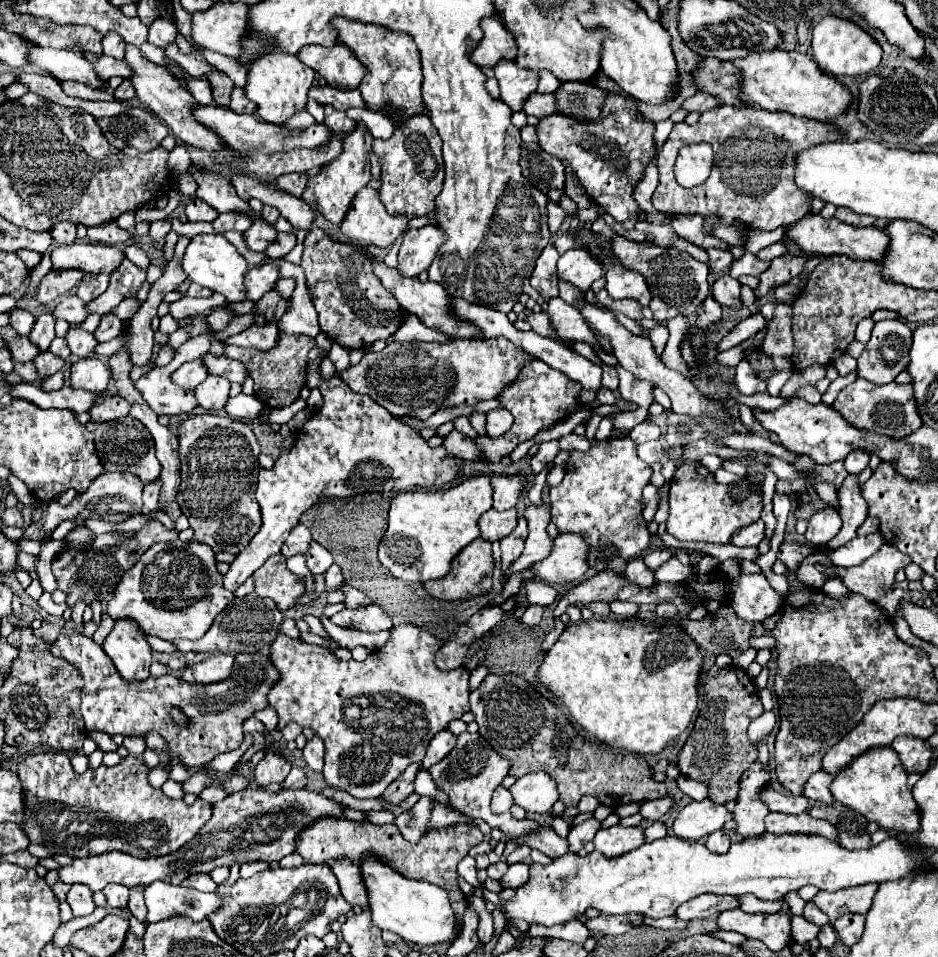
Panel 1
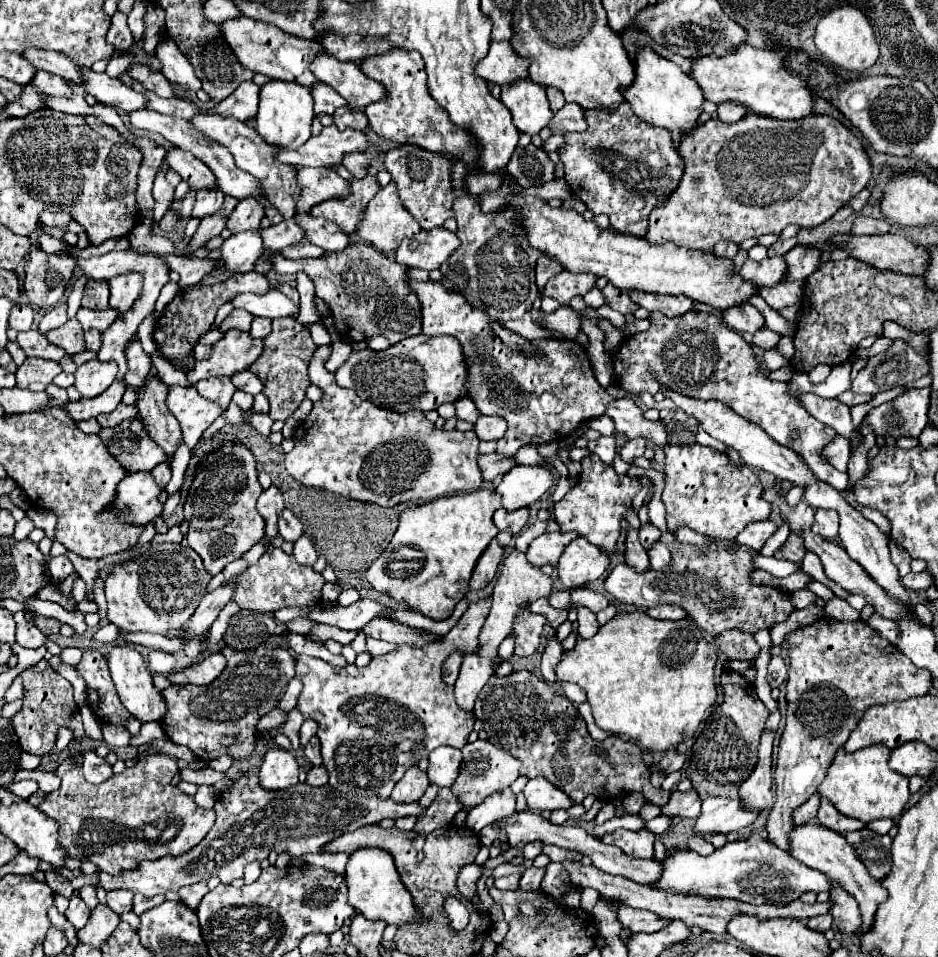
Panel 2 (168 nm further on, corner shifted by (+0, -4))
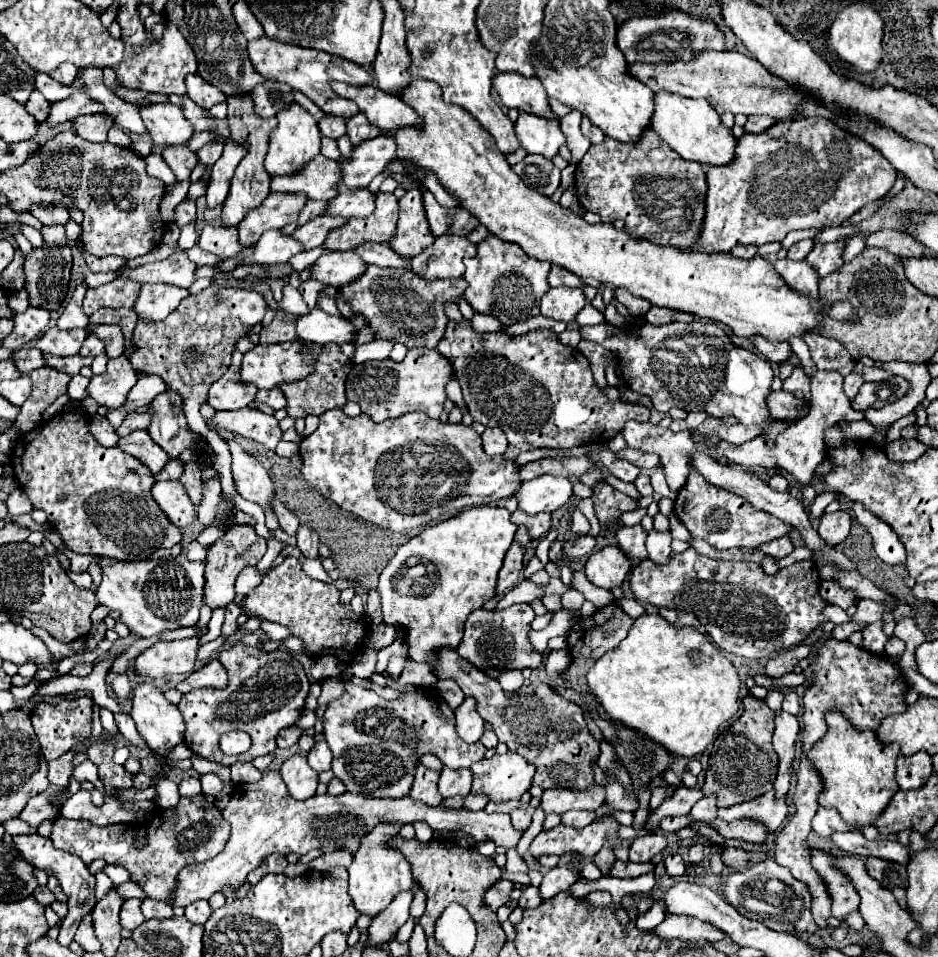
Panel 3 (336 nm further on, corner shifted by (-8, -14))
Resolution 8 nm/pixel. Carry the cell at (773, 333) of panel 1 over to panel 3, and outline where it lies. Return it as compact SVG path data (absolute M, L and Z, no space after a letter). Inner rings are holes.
M806 330L800 338L808 344L818 370L836 370L842 376L848 376L852 372L854 360L838 340L821 336L812 330Z

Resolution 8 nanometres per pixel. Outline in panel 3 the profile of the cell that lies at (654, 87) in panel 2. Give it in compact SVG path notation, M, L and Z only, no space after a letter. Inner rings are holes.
M662 90L660 94L654 94L654 114L650 126L674 152L686 160L720 166L734 158L736 138L732 136L732 130L722 124L716 110L712 110L712 106L704 100L692 100Z

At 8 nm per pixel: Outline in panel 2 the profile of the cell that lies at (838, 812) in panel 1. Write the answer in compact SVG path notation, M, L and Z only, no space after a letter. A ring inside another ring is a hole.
M864 828L860 832L850 832L844 836L854 846L858 860L868 868L870 876L882 882L888 876L890 864L892 864L892 854L890 854L892 838L888 834L884 834L884 836L876 834L868 828Z

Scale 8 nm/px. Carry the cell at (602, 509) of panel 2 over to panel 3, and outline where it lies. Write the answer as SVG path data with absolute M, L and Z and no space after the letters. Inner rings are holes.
M600 482L594 488L594 508L596 508L596 518L602 526L600 536L606 538L608 530L616 530L616 526L620 526L620 516L624 512L636 510L638 508L638 500L614 490L610 484Z

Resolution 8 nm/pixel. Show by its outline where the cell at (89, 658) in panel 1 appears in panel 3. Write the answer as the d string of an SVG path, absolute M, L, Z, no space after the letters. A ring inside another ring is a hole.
M242 642L222 650L218 660L228 670L228 686L222 690L192 690L182 696L178 708L186 722L184 744L192 746L192 752L208 758L212 762L232 766L236 762L250 762L256 756L266 756L276 750L276 736L282 728L294 726L298 720L304 700L308 696L310 680L302 668L302 664L288 652L274 650L262 652L258 648L244 646ZM230 730L244 730L250 734L254 744L254 754L240 756L224 756L220 750L220 736Z

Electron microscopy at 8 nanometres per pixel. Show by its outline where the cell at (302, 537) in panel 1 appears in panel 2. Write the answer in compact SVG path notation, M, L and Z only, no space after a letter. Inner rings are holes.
M288 508L282 510L282 514L278 518L278 534L288 542L296 542L296 538L302 536L302 532L304 530L302 530L300 520Z

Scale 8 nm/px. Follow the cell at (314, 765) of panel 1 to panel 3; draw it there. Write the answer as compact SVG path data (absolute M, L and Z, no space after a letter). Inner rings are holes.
M326 742L314 744L314 748L308 752L308 764L316 772L330 770L330 762L332 762L332 752L330 752L330 748L328 748Z

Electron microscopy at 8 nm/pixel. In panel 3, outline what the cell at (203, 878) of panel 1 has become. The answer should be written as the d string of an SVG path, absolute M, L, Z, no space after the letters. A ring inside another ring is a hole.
M200 900L200 902L188 904L184 916L186 916L190 922L194 922L194 924L204 924L204 922L208 920L210 912L212 912L212 908L210 908L208 900Z

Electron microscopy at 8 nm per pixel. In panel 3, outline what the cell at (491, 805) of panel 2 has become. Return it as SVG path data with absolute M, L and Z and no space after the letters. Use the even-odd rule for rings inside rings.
M524 808L512 810L512 812L510 812L510 818L512 818L512 824L514 824L516 828L520 828L520 830L526 830L526 828L530 826L530 822L532 822L532 814L530 814L528 810L524 810Z

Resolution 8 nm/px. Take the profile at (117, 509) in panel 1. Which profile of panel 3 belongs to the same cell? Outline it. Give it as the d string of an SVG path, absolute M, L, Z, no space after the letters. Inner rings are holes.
M168 480L168 482L154 482L152 486L152 498L164 510L168 520L174 526L188 526L196 518L196 506L188 498L186 490L178 480Z

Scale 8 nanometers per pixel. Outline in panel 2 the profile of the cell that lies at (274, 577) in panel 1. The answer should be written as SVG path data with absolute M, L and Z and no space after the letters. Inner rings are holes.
M268 548L266 554L250 566L244 576L236 582L232 600L246 610L254 612L274 612L286 606L310 606L316 608L322 604L322 586L326 584L324 576L310 566L302 566L294 560L292 554L286 554L282 548Z

